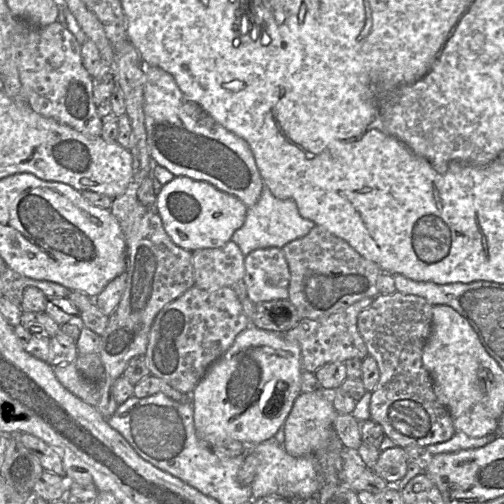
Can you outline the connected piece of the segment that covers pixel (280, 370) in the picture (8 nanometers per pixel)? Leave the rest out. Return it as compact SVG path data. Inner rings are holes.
M250 325L237 335L232 346L213 363L190 394L198 438L208 445L227 439L256 445L272 438L302 392L302 371L297 342ZM280 382L285 383L285 388L277 400L274 392Z

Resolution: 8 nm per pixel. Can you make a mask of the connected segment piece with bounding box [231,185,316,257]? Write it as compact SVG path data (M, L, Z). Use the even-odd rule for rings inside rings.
M265 185L260 199L252 207L248 207L246 220L241 228L236 230L231 240L234 241L246 255L261 248L283 248L287 243L307 235L314 227L315 222L303 218L293 199L278 199Z

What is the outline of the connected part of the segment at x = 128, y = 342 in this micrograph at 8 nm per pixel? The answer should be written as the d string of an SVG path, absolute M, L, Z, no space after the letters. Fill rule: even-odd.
M139 203L129 216L120 224L127 245L127 282L116 309L109 315L107 327L100 335L99 356L104 367L104 376L98 382L101 397L96 409L108 420L116 411L118 404L113 396L113 386L129 361L139 355L145 355L149 333L153 321L164 306L181 296L195 285L192 251L176 245L164 229L162 219L155 207L147 207Z

